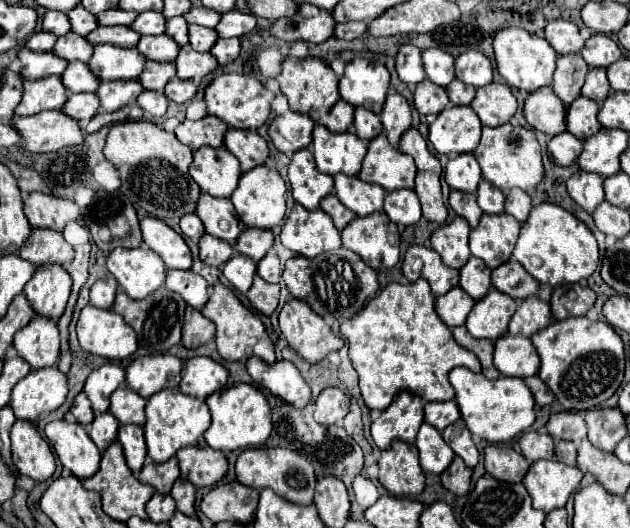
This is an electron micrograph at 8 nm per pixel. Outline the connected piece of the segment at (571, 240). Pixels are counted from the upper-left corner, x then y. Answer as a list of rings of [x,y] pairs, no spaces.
[[[541,203],[531,209],[529,219],[521,225],[513,257],[539,283],[549,283],[551,287],[557,287],[579,283],[591,277],[599,263],[599,249],[589,227],[583,221],[579,221],[573,213],[553,203]]]

